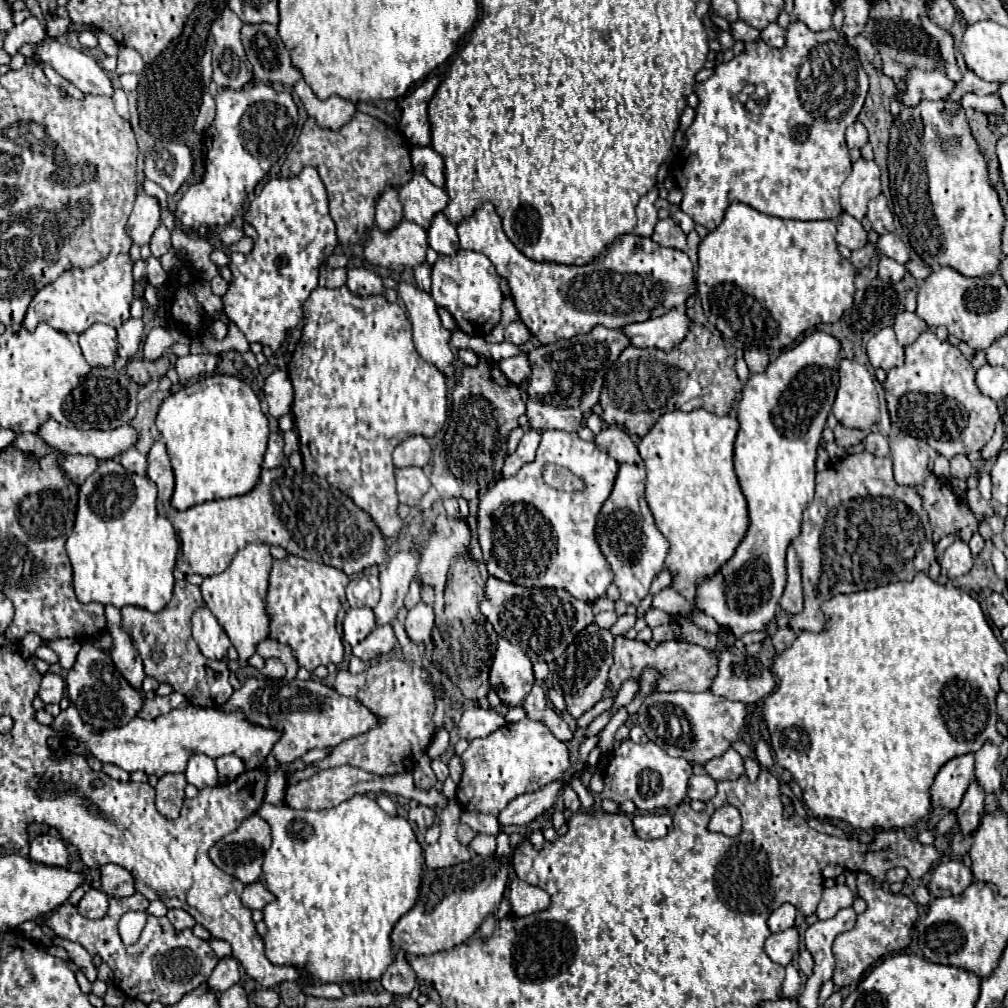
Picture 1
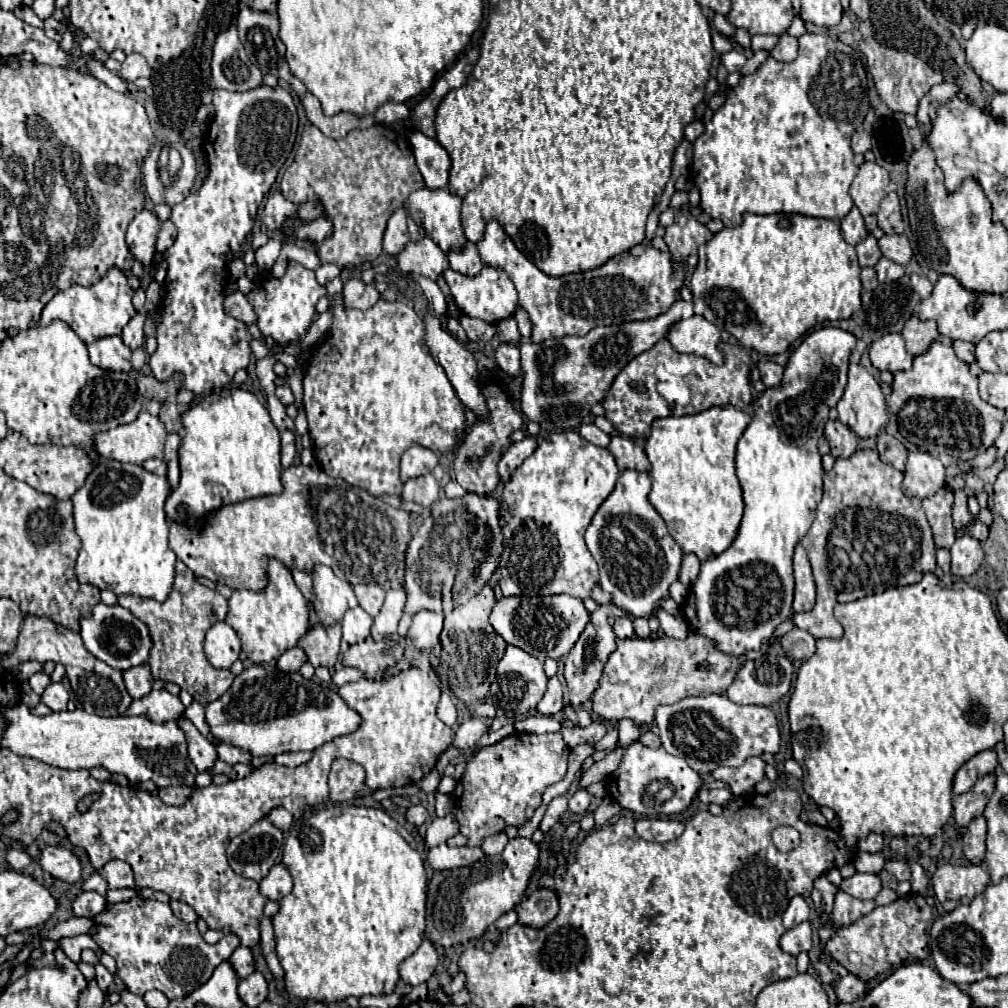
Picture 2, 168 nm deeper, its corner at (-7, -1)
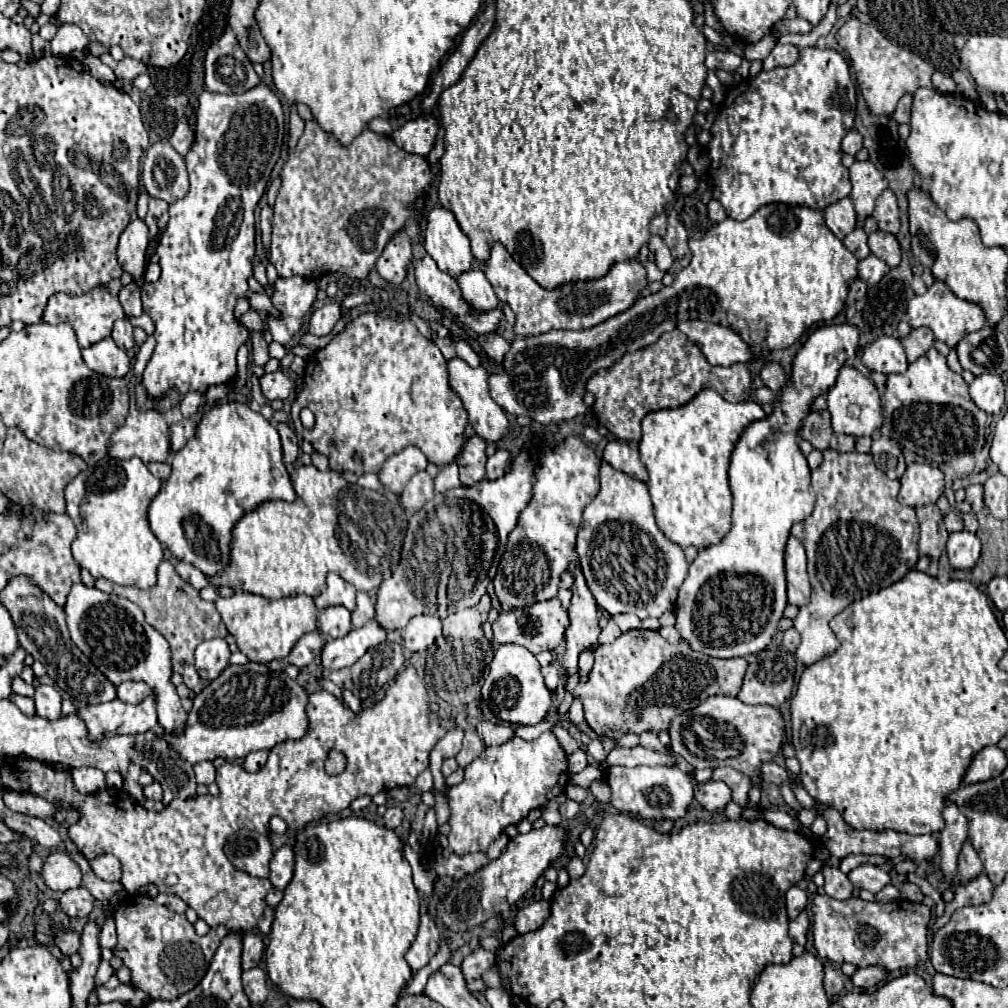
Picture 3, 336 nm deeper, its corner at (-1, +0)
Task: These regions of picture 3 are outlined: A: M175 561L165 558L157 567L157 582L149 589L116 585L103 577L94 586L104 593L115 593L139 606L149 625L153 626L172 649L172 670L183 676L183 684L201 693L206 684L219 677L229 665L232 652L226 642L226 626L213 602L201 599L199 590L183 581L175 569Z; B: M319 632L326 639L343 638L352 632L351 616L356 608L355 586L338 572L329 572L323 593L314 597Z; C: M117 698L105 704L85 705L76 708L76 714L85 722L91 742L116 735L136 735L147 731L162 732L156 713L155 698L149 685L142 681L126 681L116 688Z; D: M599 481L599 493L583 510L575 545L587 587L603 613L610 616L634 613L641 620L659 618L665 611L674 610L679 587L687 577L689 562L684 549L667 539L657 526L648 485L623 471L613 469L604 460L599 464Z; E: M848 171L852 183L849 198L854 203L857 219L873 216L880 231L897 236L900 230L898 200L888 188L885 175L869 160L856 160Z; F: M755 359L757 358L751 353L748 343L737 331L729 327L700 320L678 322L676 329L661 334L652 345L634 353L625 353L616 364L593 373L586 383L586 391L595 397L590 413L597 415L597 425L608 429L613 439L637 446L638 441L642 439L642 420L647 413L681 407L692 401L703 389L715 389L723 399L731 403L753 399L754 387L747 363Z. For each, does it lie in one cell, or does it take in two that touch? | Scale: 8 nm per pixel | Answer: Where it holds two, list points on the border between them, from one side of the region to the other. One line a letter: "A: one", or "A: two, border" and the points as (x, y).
A: two, border (223, 638), (214, 637), (203, 640), (194, 650), (194, 668), (207, 682)
B: two, border (318, 611), (325, 607), (341, 604), (351, 612)
C: two, border (150, 694), (136, 703), (124, 702), (117, 698)
D: one
E: two, border (887, 188), (876, 198), (872, 215)
F: two, border (677, 328), (700, 348), (709, 363), (723, 366), (735, 362), (746, 364)

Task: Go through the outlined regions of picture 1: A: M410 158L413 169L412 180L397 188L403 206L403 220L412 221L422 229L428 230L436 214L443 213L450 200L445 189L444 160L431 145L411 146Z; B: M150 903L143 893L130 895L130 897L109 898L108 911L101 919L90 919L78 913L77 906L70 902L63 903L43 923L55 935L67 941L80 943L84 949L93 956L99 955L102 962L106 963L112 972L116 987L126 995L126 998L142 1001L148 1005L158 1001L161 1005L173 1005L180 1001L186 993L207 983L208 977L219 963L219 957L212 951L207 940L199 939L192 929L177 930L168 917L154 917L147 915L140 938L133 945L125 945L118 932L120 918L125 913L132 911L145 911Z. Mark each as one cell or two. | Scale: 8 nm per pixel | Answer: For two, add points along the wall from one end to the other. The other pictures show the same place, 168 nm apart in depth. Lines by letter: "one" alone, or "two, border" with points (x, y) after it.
A: two, border (413, 172), (420, 172), (431, 182), (444, 188)
B: one

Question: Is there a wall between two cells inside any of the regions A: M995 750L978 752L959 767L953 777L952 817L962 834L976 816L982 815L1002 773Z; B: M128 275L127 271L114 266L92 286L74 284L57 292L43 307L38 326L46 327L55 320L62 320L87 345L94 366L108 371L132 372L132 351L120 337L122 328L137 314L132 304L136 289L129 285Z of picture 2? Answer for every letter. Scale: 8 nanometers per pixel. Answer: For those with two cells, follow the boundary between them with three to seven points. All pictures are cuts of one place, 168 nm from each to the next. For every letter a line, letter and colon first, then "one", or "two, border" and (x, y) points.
A: two, border (999, 767), (982, 775), (964, 793), (954, 796)
B: two, border (119, 335), (103, 335), (86, 344)

